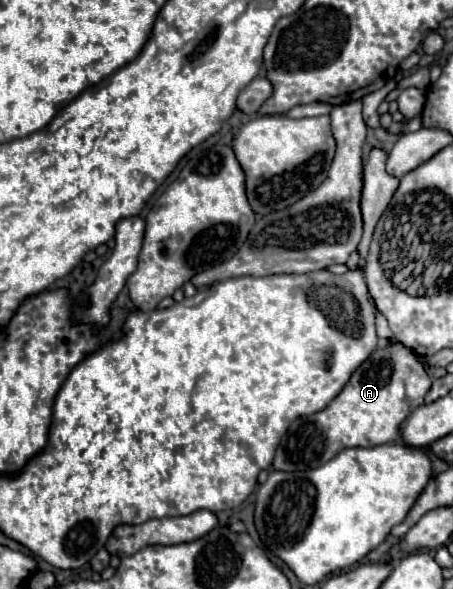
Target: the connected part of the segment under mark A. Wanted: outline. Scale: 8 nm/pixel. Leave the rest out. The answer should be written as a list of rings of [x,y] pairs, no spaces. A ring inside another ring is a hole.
[[[395,343],[387,349],[373,351],[327,409],[313,417],[299,417],[289,425],[277,447],[273,467],[285,471],[315,469],[345,447],[373,447],[401,441],[403,421],[423,403],[429,387],[431,377],[411,349]]]

